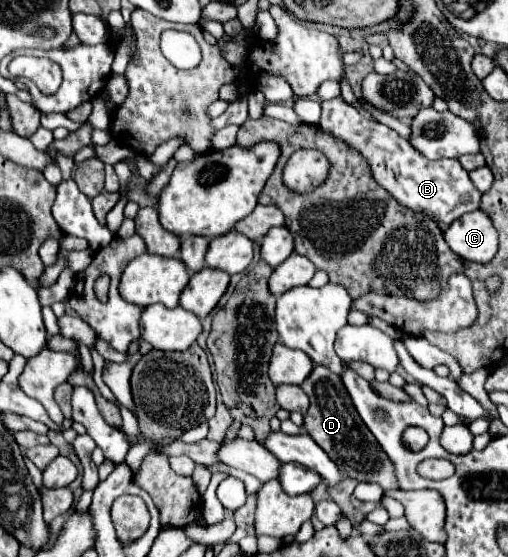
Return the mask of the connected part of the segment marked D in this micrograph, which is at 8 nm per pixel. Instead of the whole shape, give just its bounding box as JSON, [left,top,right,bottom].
[301,365,399,491]

